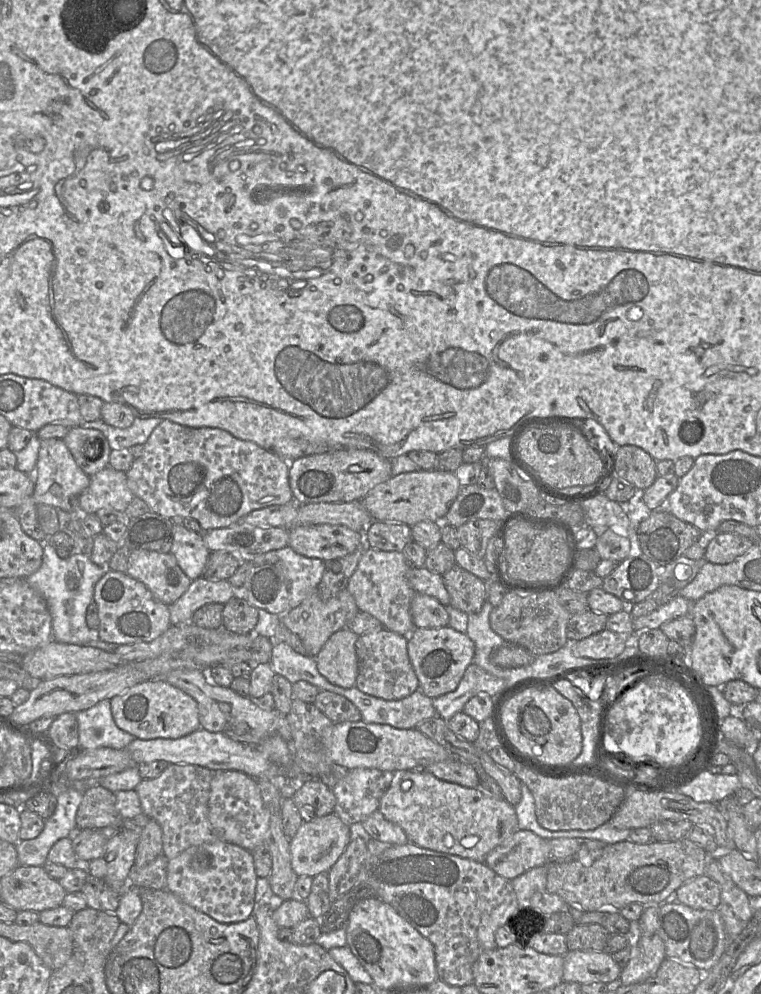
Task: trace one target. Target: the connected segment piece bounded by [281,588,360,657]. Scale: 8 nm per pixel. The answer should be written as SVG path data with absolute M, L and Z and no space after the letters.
M346 588L328 600L323 600L318 592L313 592L299 606L283 614L281 621L302 640L309 656L315 657L330 636L345 628L359 611L353 595Z

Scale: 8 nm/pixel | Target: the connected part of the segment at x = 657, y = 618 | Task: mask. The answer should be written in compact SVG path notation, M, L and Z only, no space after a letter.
M677 595L647 615L632 617L634 631L660 628L667 621L690 615L693 602Z

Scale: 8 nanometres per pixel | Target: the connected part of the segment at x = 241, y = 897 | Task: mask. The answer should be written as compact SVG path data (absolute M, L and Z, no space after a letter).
M219 840L191 846L170 859L166 889L217 921L234 923L253 915L257 877L249 850Z

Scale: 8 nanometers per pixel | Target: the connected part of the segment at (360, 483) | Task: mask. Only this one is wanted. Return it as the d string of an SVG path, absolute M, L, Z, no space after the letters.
M341 448L301 456L289 462L289 486L298 505L320 502L352 502L363 499L376 485L392 476L391 461L360 448Z

